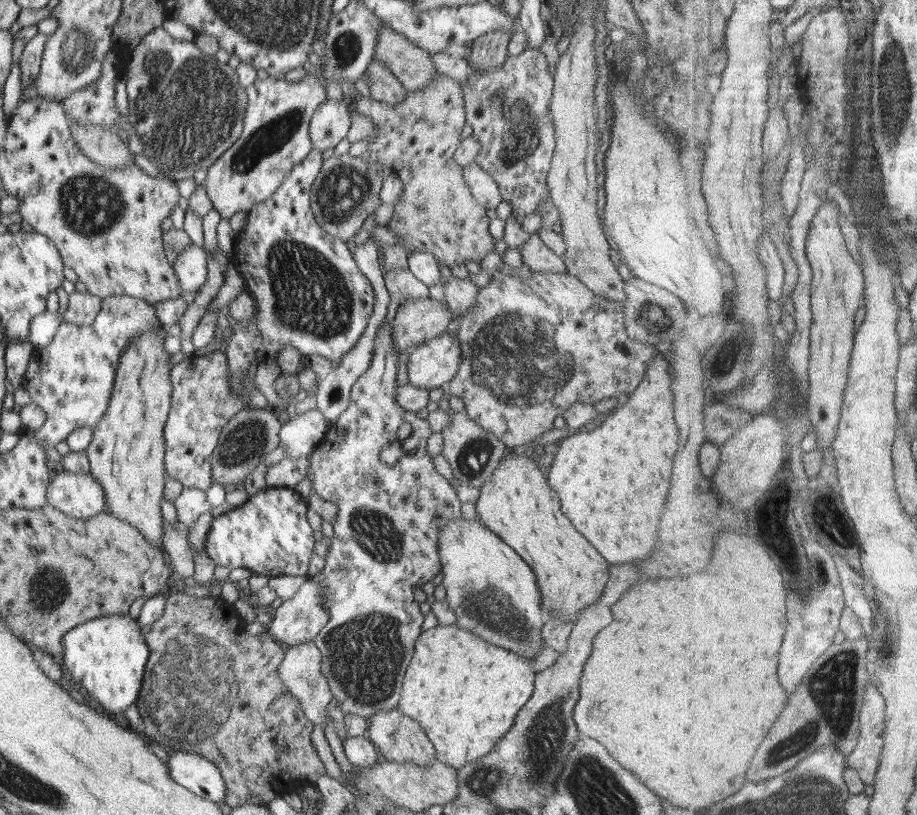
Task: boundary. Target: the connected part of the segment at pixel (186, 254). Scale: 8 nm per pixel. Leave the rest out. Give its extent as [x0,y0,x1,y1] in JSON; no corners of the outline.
[173,244,208,292]

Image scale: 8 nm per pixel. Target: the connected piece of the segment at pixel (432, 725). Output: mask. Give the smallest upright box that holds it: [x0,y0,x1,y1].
[397,624,535,769]

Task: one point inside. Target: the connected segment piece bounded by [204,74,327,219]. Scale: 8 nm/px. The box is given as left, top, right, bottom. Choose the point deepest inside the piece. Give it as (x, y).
(275, 138)

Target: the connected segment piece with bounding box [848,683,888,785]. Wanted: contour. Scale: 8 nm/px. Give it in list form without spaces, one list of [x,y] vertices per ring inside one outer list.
[[[872,683],[866,690],[866,704],[862,708],[862,738],[858,748],[848,755],[848,768],[856,768],[862,778],[871,785],[877,783],[877,774],[882,764],[887,735],[887,698],[880,688]]]

